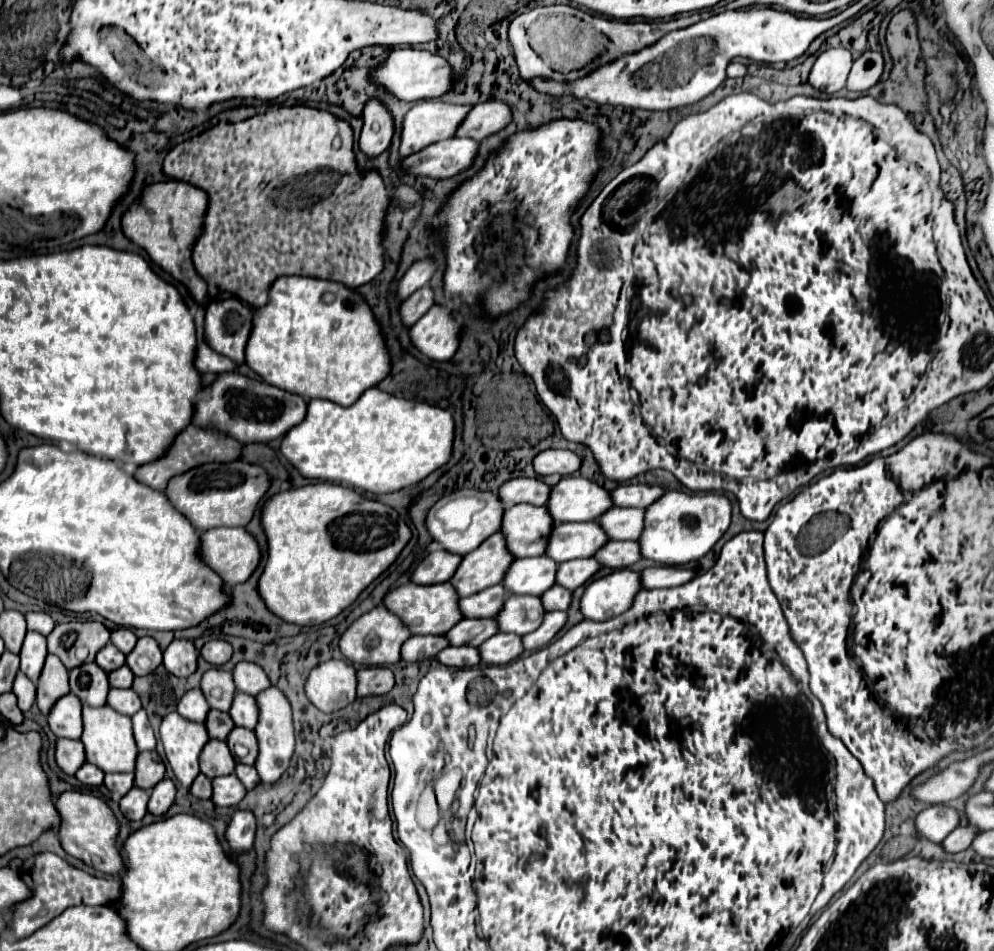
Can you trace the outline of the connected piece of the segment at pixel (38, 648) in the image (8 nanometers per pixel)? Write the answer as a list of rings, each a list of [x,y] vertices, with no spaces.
[[[28,630],[22,650],[20,650],[20,672],[24,672],[32,682],[38,680],[38,670],[42,670],[44,658],[46,658],[46,638],[38,632]]]

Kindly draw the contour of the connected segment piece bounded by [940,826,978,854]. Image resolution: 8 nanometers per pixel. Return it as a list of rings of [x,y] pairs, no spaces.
[[[958,826],[954,832],[950,832],[950,836],[946,836],[940,846],[944,848],[946,854],[954,854],[954,852],[962,852],[970,846],[970,836],[974,836],[974,832],[978,832],[972,826]]]

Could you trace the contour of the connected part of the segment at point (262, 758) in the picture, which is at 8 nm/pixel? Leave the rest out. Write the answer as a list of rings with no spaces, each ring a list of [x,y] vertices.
[[[266,688],[260,694],[256,694],[256,706],[258,706],[258,724],[254,728],[256,740],[258,740],[258,758],[254,768],[258,770],[258,776],[262,782],[276,782],[282,772],[288,768],[288,762],[294,752],[294,728],[292,728],[292,712],[286,696],[278,688]]]

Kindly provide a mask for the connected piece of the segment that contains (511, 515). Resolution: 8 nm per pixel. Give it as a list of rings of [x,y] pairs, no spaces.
[[[516,504],[504,510],[500,532],[504,534],[506,548],[512,556],[542,556],[550,524],[554,524],[554,520],[550,520],[546,506]]]

